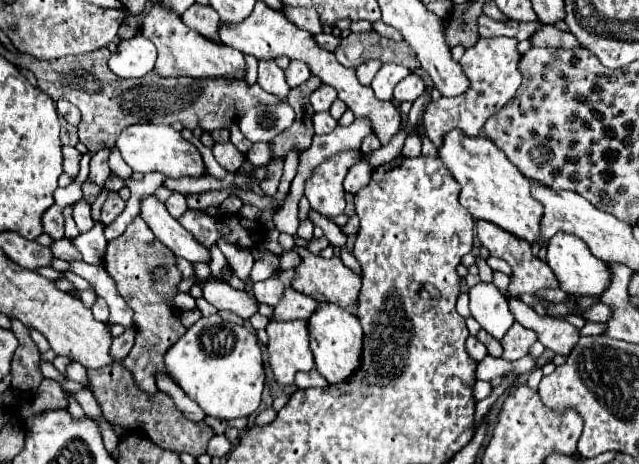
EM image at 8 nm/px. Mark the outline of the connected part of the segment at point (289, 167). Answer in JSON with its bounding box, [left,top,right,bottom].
[282,151,300,177]

